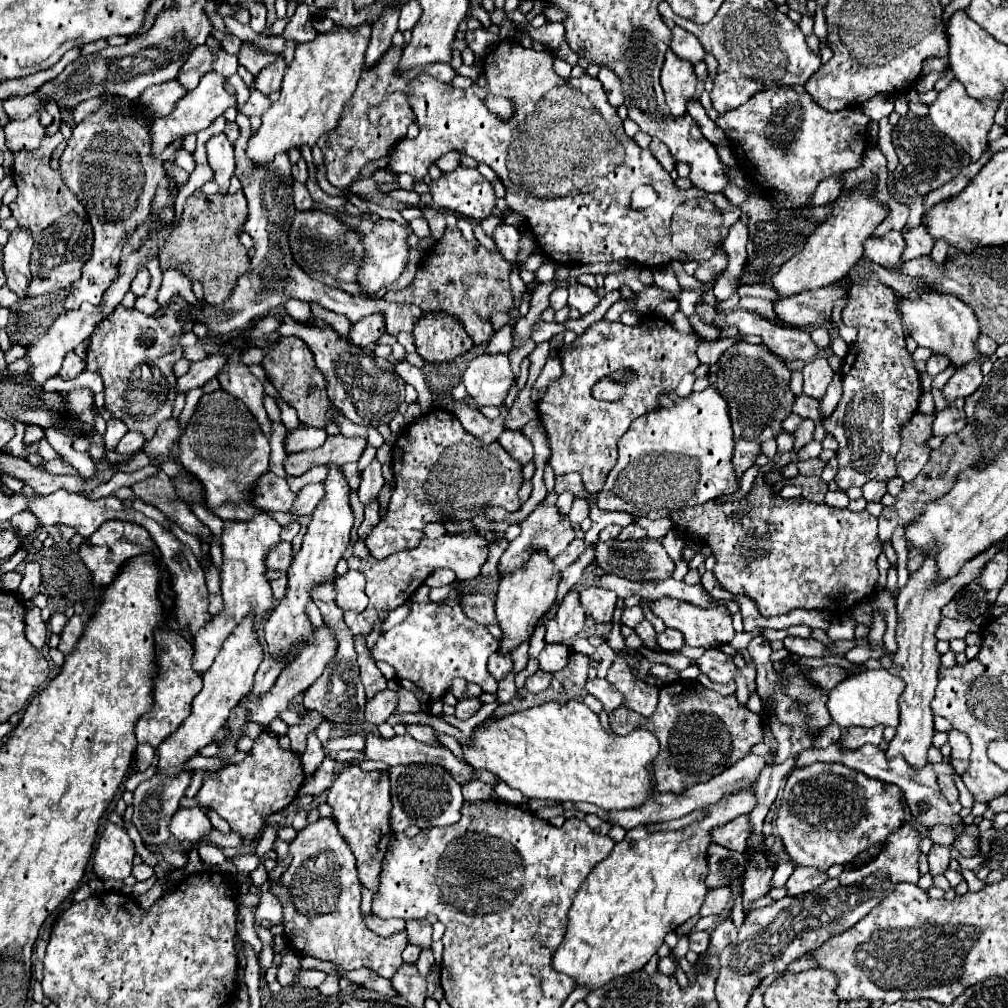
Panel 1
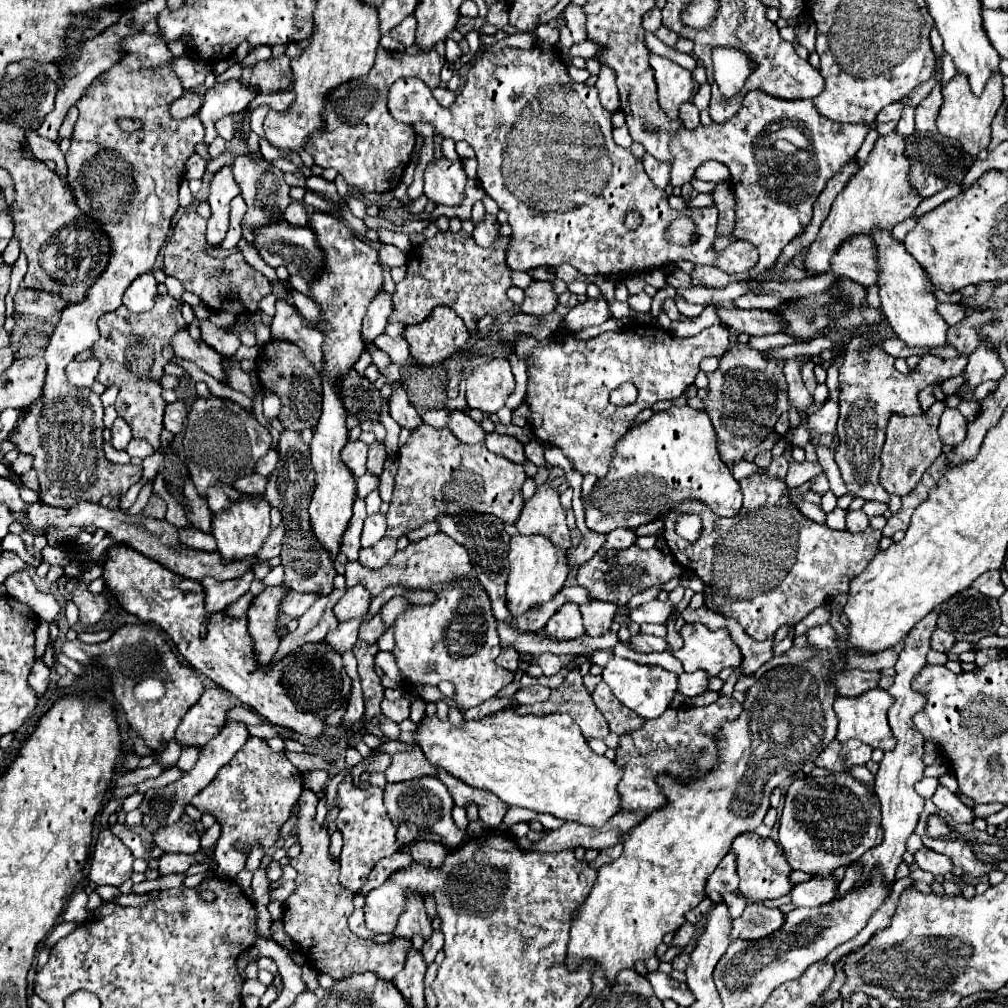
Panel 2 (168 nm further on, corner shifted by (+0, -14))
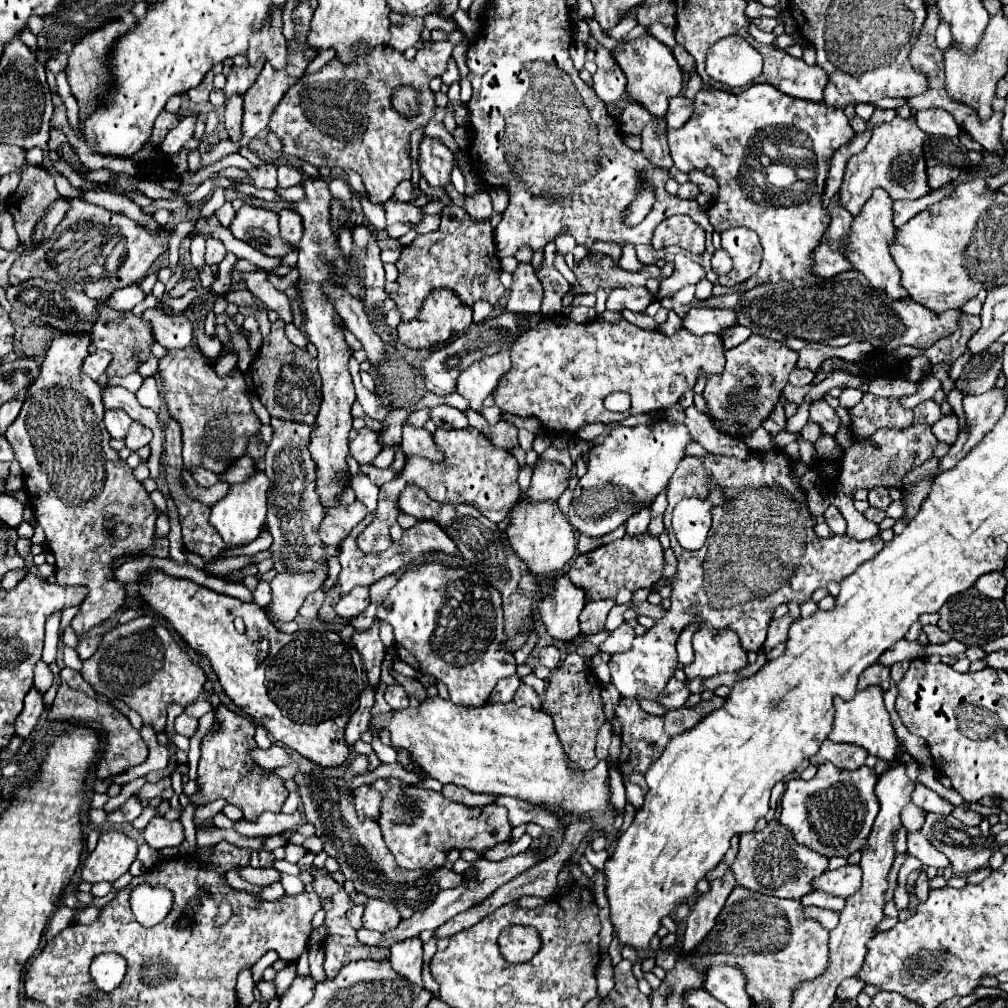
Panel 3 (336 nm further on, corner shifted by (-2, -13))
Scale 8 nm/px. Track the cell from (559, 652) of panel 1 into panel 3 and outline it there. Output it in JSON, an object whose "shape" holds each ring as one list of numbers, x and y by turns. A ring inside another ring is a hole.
{"shape":[[545,646,539,652,539,662,543,666,547,666,549,670,555,670,559,666,559,662,561,662,561,654,559,654,559,650,555,646]]}

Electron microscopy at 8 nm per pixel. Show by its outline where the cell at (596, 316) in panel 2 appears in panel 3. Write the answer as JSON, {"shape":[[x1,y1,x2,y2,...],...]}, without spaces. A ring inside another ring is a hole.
{"shape":[[645,286,635,288,615,288,607,298,607,310,621,312,625,308,633,312,645,312,645,308,657,298,657,294,649,292]]}

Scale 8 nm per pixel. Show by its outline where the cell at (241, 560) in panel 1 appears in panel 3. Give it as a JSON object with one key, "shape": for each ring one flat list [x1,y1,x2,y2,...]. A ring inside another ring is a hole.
{"shape":[[257,470,245,482,233,484,229,492,211,506,209,522,217,528,225,544,243,546,243,544,253,542,259,536,261,526,265,524,265,514,267,514,267,488,269,488,267,476,261,470]]}

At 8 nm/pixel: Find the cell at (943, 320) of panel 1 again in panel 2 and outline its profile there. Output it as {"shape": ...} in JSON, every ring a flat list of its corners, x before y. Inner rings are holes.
{"shape":[[875,231,871,239,877,243,879,249,879,285,881,285,881,311,885,313,889,325,897,333,901,341,909,347,921,347,925,351,931,351,935,347,947,345,947,321,937,313,937,299,931,291,931,281,927,279,927,273,911,253,907,253,905,245,895,241,889,231]]}

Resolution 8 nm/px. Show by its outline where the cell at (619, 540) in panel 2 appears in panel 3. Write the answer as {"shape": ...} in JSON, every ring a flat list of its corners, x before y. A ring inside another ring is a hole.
{"shape":[[649,506,645,510,637,510,637,514,633,514,633,518,629,518,629,522,625,522,627,536,645,534,647,526,649,526,649,520,651,520,651,508]]}

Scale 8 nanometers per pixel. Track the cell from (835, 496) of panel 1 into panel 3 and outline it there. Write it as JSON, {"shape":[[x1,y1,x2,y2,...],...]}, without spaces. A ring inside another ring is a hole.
{"shape":[[833,504,825,510,825,522,827,522,827,526,831,528,833,534,845,534,845,520]]}

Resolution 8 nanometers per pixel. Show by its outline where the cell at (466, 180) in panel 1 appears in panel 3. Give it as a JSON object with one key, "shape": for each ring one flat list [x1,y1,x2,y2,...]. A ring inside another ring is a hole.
{"shape":[[423,138,419,144,419,168,421,176,427,178,431,186,445,186,451,180,451,170,455,164,455,158,451,150,437,138]]}

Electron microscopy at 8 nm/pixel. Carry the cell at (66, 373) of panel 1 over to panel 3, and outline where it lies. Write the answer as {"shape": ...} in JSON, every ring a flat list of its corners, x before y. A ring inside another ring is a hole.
{"shape":[[95,350,93,354,89,354,85,358,85,362,83,362,81,368,83,368,83,372,89,378,97,380,105,372,105,368,109,366,109,362,111,362,111,352,107,352,107,350]]}

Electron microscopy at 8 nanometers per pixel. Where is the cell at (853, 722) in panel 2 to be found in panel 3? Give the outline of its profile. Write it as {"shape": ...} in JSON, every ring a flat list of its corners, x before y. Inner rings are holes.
{"shape":[[869,686,861,692,857,692,851,700,841,700,835,698,835,722,833,722,833,730,829,734,829,740,833,742,843,742,843,744,855,744,861,746,863,750,867,750,871,756,877,756,881,760,893,762,893,758,897,758,897,736,895,730,891,726,889,714,883,706,883,690,881,686]]}

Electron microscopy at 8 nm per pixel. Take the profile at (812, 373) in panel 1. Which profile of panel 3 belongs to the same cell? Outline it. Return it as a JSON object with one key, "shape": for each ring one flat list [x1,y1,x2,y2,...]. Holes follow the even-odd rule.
{"shape":[[793,368,793,372,789,374,789,384,793,386,809,386,813,382,815,374,811,370,801,370,801,368]]}

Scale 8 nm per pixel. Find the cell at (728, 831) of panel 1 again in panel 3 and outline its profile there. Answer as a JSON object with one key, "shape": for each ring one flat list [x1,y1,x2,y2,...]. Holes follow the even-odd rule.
{"shape":[[771,820,765,826,765,830,761,830,761,832,741,834,739,852,737,852,737,858,731,866,731,870,735,872,739,886,745,886,745,888,761,892,761,894,771,894,777,898,801,900,805,894,815,890,811,880,821,876,827,870,827,864,829,864,829,860,825,856,809,850,807,846,799,846,795,842,793,834,789,834,789,830,785,830,785,826,781,826,781,822]]}

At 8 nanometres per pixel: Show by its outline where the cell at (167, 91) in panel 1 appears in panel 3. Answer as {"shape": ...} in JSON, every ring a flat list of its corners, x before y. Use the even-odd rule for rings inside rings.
{"shape":[[213,70,201,80,201,84,199,84,197,88,189,90,187,96,189,96,189,100,191,100,193,104,201,104,201,102,207,102,207,100,209,100,211,90,213,90]]}

